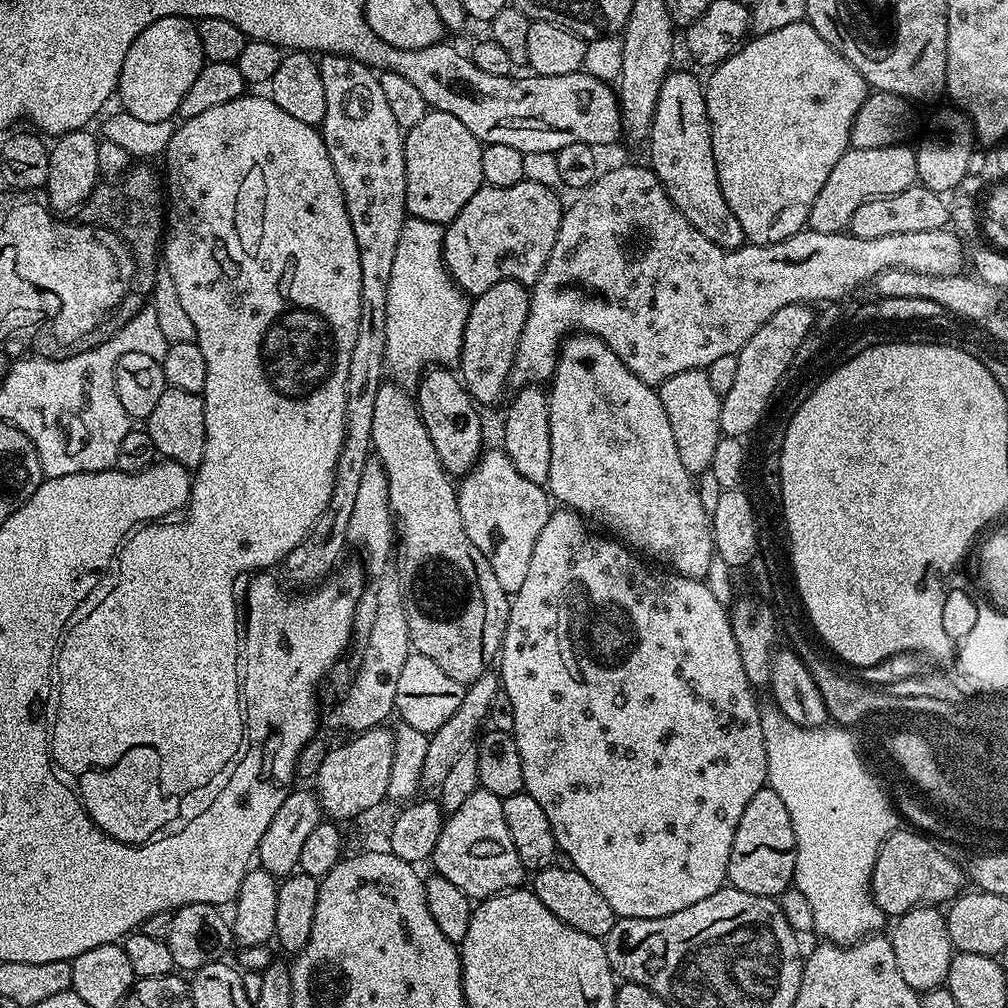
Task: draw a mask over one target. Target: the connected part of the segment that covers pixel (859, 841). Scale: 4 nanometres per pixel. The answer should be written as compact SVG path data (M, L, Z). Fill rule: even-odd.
M764 706L760 709L760 721L762 722L762 738L766 746L766 762L768 763L768 783L767 787L773 788L778 794L778 798L782 798L782 802L786 802L786 810L792 819L794 826L794 834L796 835L796 874L794 877L794 887L802 890L802 894L806 894L806 899L810 902L810 907L814 909L814 932L820 935L819 939L824 942L833 944L843 944L845 946L855 944L856 941L864 939L866 936L879 933L880 928L886 923L886 917L877 904L872 901L872 871L876 865L876 856L880 853L882 842L897 827L898 812L894 807L893 801L882 794L880 782L875 781L872 777L872 769L856 753L856 740L851 736L849 729L844 726L821 726L818 728L803 728L794 722L790 722L790 718L786 718L776 709L775 706Z

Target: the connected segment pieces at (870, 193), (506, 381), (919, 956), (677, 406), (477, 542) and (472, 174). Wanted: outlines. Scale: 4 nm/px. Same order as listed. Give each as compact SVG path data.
M907 143L873 148L849 147L842 158L838 158L834 170L830 170L822 190L818 190L818 198L814 198L814 206L808 215L807 227L822 234L843 232L851 225L854 210L858 210L862 202L902 194L902 190L913 187L917 180L916 148Z
M503 280L471 301L466 330L462 334L458 375L477 405L498 403L504 387L509 387L518 338L522 334L522 326L526 326L530 308L529 295L525 285Z
M936 906L911 908L893 924L896 925L890 931L890 939L894 946L894 959L898 962L898 971L906 986L921 994L941 987L947 981L954 955L945 913Z
M703 368L686 370L682 374L674 374L658 391L662 410L666 410L666 418L670 418L670 431L674 434L674 442L678 446L678 458L682 458L682 466L693 474L709 471L713 461L714 450L722 437L720 431L721 393L716 393L709 373Z
M496 446L493 452L485 451L471 472L459 481L456 497L462 526L466 526L470 542L474 542L474 546L482 550L486 562L490 562L490 570L494 570L494 578L498 578L498 586L509 594L522 590L522 582L526 582L526 573L530 571L530 558L534 558L534 542L538 542L538 534L542 534L542 526L546 526L550 515L549 493L541 485L522 478L503 447Z
M428 110L416 126L404 132L404 165L407 215L441 226L451 224L484 184L480 140L454 114Z

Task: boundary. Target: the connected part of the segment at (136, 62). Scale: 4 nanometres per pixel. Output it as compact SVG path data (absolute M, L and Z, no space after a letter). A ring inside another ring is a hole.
M167 16L158 18L130 46L126 62L122 62L120 87L118 89L119 107L143 118L146 122L172 120L180 111L182 94L190 90L194 78L205 66L202 42L198 38L196 24L187 16Z

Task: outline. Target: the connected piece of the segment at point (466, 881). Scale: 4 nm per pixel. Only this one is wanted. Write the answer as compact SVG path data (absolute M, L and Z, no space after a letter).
M478 787L462 806L458 806L458 810L447 813L430 864L436 867L433 869L439 876L454 882L458 890L476 902L521 887L526 880L526 869L518 858L518 850L514 850L510 826L506 826L503 799Z

